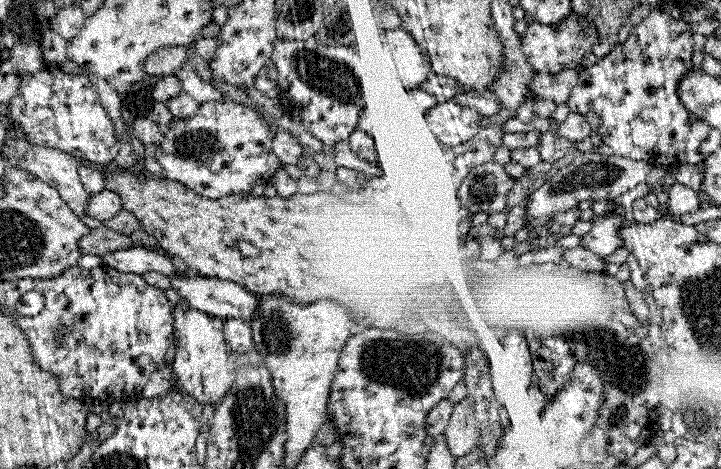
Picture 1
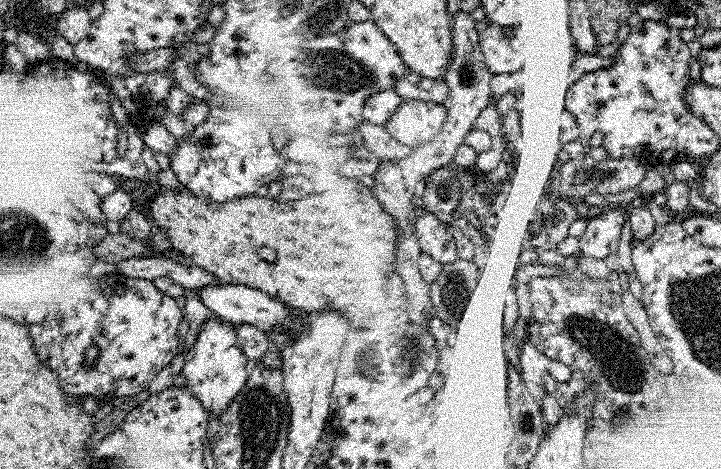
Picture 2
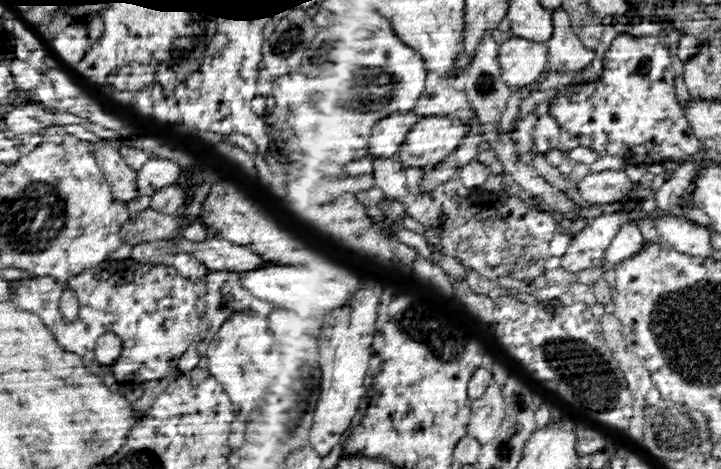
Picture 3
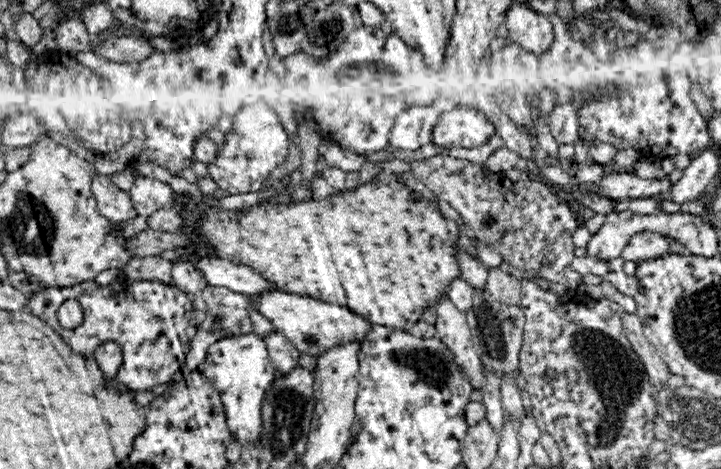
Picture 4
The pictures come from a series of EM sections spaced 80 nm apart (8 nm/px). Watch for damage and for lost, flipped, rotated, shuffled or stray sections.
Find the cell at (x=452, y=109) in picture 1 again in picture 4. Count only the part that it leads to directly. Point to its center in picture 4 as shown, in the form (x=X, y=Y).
(x=459, y=129)

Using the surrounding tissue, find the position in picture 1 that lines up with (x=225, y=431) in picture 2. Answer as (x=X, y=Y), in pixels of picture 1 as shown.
(x=219, y=433)

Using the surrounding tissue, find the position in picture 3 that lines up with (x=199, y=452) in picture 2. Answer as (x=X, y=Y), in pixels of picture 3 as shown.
(x=224, y=439)

